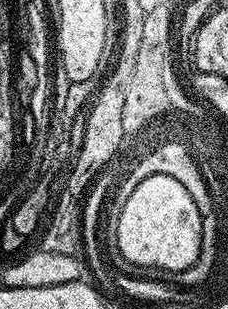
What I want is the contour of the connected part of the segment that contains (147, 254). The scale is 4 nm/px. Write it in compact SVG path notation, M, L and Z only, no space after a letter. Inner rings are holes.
M157 174L138 180L136 192L122 207L118 226L120 251L134 264L178 271L198 259L202 242L202 217L184 184L172 176Z

